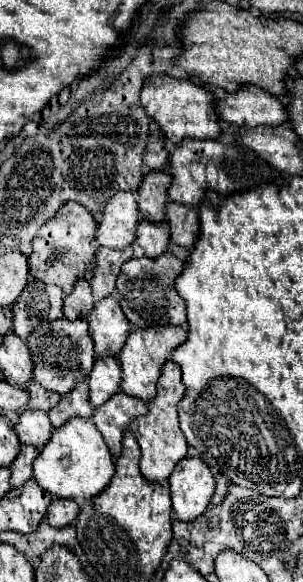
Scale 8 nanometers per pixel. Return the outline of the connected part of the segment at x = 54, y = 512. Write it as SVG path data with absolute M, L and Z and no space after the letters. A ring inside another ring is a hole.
M55 498L47 508L47 520L51 526L69 526L75 522L79 506L69 498Z

